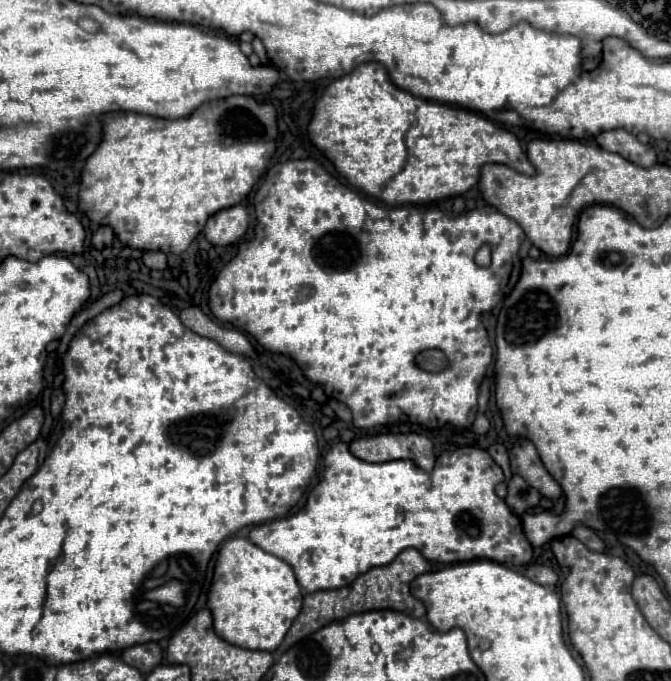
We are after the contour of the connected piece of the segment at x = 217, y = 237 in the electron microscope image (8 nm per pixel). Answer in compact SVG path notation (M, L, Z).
M234 205L222 209L220 213L212 215L206 223L206 239L214 245L230 245L238 241L248 229L248 213L242 205Z

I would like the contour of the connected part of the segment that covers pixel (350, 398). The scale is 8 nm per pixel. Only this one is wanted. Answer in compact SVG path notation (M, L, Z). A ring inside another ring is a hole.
M298 159L298 161L286 161L286 163L274 165L255 191L254 209L258 219L254 239L240 244L237 254L224 265L224 269L218 273L216 281L210 287L210 309L214 311L214 317L218 321L232 323L240 331L244 329L248 335L258 339L258 343L268 351L290 355L300 365L306 379L324 385L330 397L350 407L354 415L354 425L360 429L388 425L398 421L402 415L426 427L442 427L446 423L456 427L470 427L474 423L474 417L478 411L478 403L476 403L478 387L492 361L492 347L488 341L488 333L480 323L480 317L484 311L490 311L492 307L496 307L496 303L512 291L512 271L516 267L514 259L518 257L518 249L524 239L524 231L520 229L520 225L516 225L516 221L502 215L498 209L490 205L454 218L444 215L444 212L437 208L426 208L424 211L414 205L395 207L376 205L368 201L364 195L360 195L356 189L342 185L316 159ZM484 241L496 241L492 249L490 267L478 267L474 263L474 255ZM424 349L444 351L448 357L448 363L452 363L452 369L444 369L442 373L426 373L418 369L414 365L414 357L418 355L418 351L424 351Z

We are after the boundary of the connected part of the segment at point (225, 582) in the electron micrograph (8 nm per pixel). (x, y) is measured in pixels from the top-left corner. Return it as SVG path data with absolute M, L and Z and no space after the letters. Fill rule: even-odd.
M232 537L222 545L216 559L216 567L214 567L212 587L208 593L208 607L212 611L214 629L218 637L226 637L228 643L238 645L242 649L274 651L282 643L294 619L298 617L302 609L302 599L304 599L302 589L296 581L292 567L286 561L282 561L272 553L262 551L258 545L254 545L250 539L244 539L244 537Z

